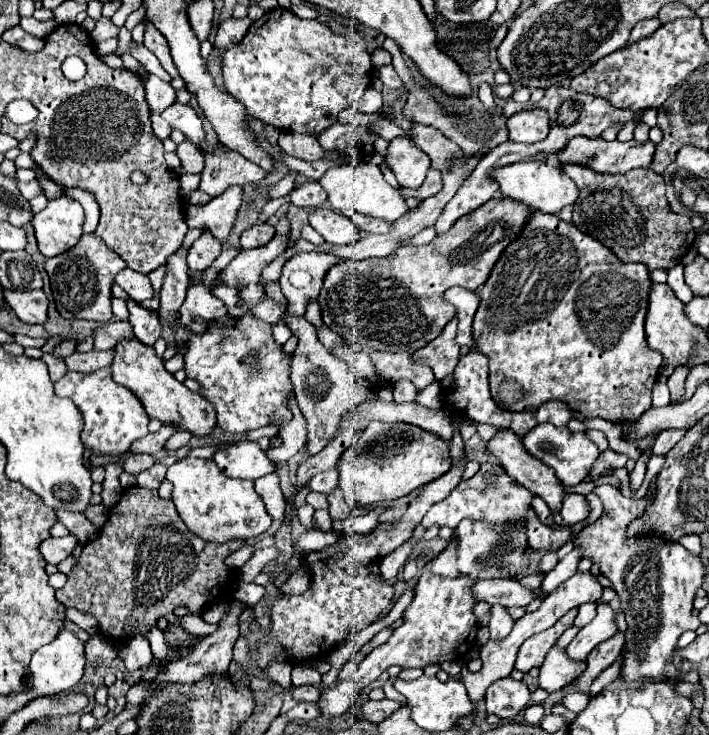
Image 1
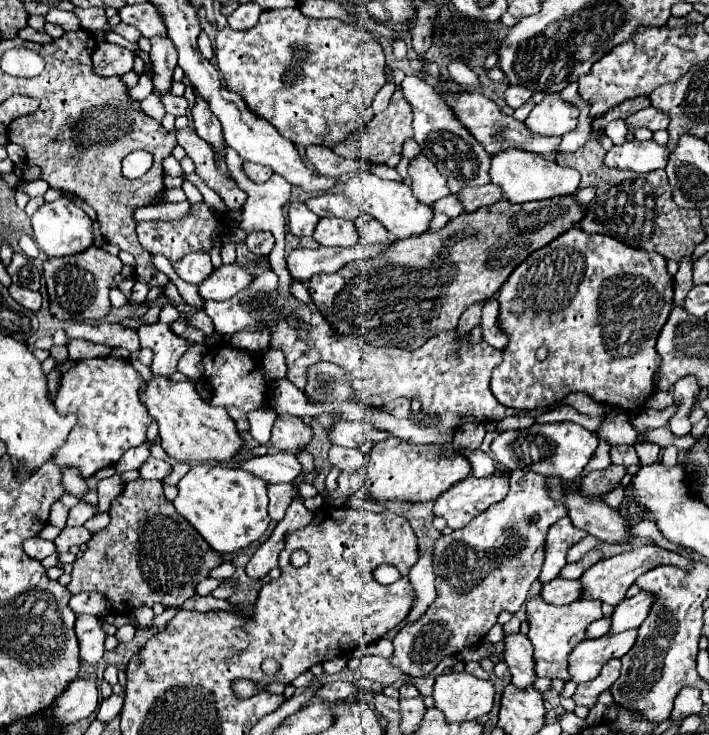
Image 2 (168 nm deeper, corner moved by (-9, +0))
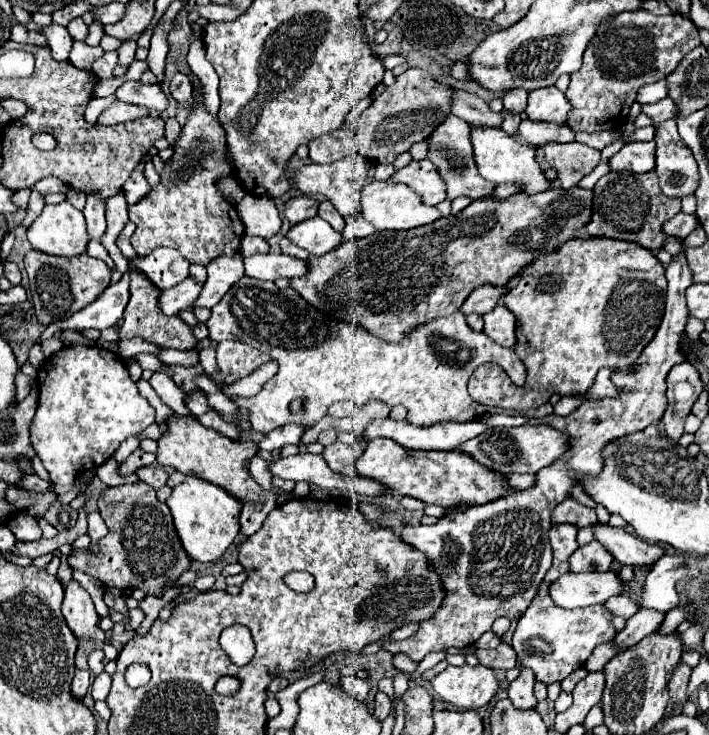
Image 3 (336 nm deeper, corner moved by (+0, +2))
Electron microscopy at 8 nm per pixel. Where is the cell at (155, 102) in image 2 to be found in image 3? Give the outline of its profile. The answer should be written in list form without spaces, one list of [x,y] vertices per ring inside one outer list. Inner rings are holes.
[[[115,100],[107,110],[103,110],[97,118],[97,124],[103,124],[103,126],[113,126],[113,124],[119,124],[119,122],[127,122],[127,120],[133,120],[133,118],[141,118],[141,116],[147,116],[149,110],[141,108],[141,106],[127,106],[119,100]]]

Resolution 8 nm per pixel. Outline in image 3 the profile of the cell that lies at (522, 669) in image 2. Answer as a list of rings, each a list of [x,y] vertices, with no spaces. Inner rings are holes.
[[[523,668],[519,678],[511,682],[509,686],[509,700],[519,708],[519,710],[529,710],[537,706],[537,698],[533,694],[533,684],[535,676],[529,668]]]

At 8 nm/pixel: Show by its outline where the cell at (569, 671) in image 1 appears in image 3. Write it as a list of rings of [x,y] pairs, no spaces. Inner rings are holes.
[[[639,610],[635,616],[627,620],[627,628],[623,632],[617,632],[615,640],[623,646],[635,646],[641,638],[653,634],[659,630],[659,626],[665,620],[665,612],[659,610]]]

